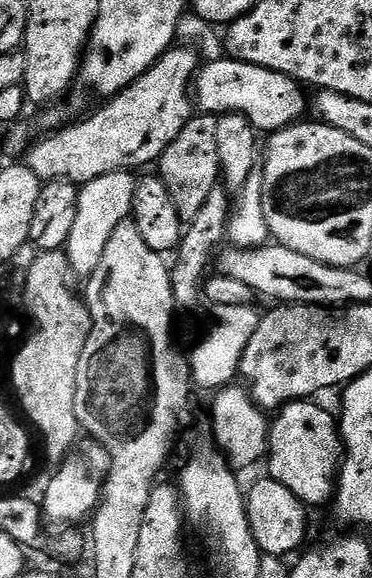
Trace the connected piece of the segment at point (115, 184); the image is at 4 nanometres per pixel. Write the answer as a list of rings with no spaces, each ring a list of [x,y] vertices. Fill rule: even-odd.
[[[117,170],[81,187],[78,194],[76,224],[72,227],[72,236],[64,247],[66,254],[70,256],[70,262],[74,265],[75,275],[93,275],[97,271],[108,248],[108,240],[112,240],[112,232],[116,232],[120,223],[131,217],[139,183],[139,179],[133,178],[134,176],[131,171]]]

